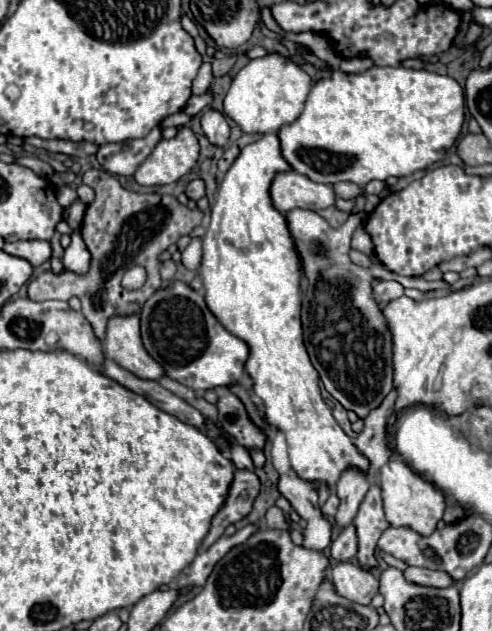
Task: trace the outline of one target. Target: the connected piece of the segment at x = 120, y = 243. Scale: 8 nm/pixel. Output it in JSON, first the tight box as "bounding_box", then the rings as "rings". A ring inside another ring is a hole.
{"bounding_box":[29,169,203,339],"rings":[[[89,169],[83,173],[83,183],[95,191],[95,201],[87,207],[81,237],[91,253],[91,269],[85,275],[75,275],[63,271],[61,275],[53,275],[51,271],[35,277],[29,283],[29,299],[45,301],[45,299],[61,299],[69,301],[73,295],[83,303],[83,315],[93,325],[99,339],[105,335],[105,323],[115,313],[129,315],[139,313],[143,303],[161,287],[159,277],[159,255],[171,245],[177,243],[179,237],[189,235],[193,227],[201,225],[203,213],[199,209],[189,209],[181,205],[171,195],[157,193],[133,193],[121,187],[121,183],[103,169]],[[143,265],[147,269],[147,281],[137,291],[125,291],[121,287],[121,277],[127,269]]]}

